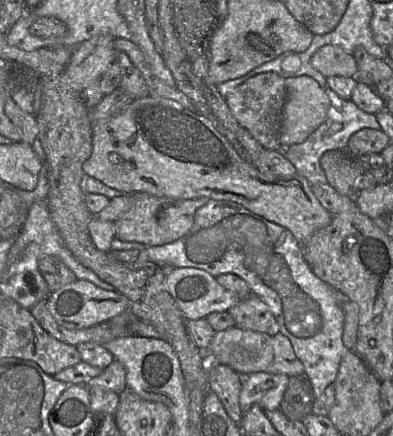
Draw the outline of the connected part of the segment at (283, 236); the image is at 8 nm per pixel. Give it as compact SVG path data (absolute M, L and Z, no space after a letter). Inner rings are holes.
M209 200L203 207L199 208L196 211L193 225L184 236L171 243L158 246L148 246L148 248L143 253L143 257L165 269L174 269L183 267L198 268L208 272L214 277L229 273L241 277L249 285L251 289L251 294L256 295L264 303L268 305L277 323L279 324L280 333L290 340L296 357L302 362L304 366L304 375L308 378L308 380L312 385L315 399L319 397L329 385L334 383L338 373L341 359L344 356L344 354L348 351L342 341L343 326L344 326L343 303L344 300L348 299L346 299L345 296L340 291L334 289L333 287L331 287L330 285L319 279L313 273L313 271L311 270L310 266L308 265L308 263L304 258L302 245L296 240L296 238L288 229L274 222L269 221L262 216L255 214L254 212L248 210L241 204L236 203L234 201Z

